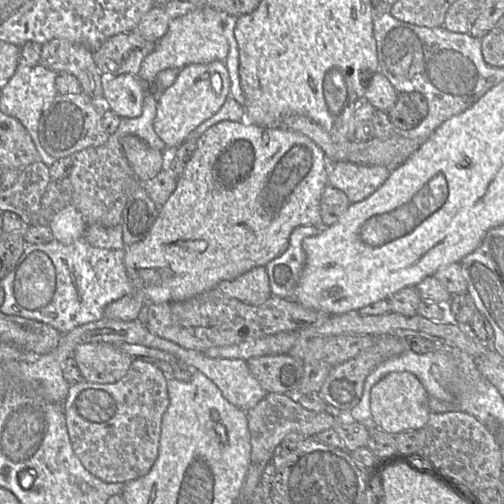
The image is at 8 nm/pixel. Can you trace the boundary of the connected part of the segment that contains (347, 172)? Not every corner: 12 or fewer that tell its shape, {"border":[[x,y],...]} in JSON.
{"border":[[330,163],[327,184],[351,204],[371,196],[391,171]]}

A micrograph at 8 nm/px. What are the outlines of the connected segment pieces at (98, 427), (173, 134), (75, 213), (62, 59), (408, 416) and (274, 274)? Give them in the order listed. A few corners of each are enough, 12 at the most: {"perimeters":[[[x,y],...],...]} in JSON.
{"perimeters":[[[134,359],[115,383],[70,385],[73,451],[126,483],[159,453],[168,377]],[[223,61],[190,64],[157,95],[168,155],[230,93]],[[69,203],[49,223],[53,239],[72,244],[88,225]],[[65,39],[42,45],[40,65],[69,73],[104,107],[92,52]],[[414,374],[372,387],[370,424],[390,435],[420,430],[429,395]],[[303,225],[287,249],[265,266],[271,293],[293,299],[306,261],[303,239],[320,227]]]}

